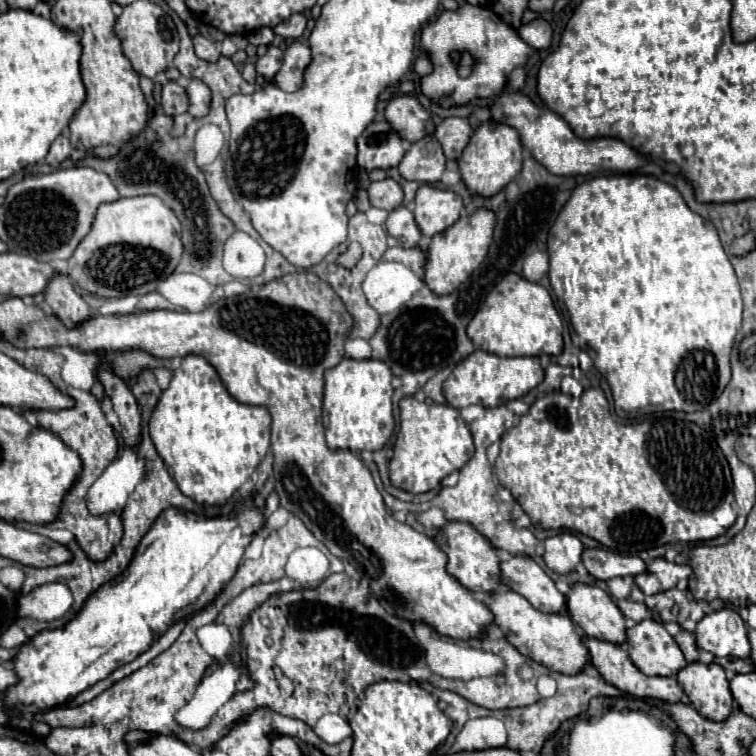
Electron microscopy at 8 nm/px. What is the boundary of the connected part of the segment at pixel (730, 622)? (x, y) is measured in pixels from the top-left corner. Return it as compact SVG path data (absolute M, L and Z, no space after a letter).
M720 609L706 615L696 627L698 647L716 657L750 657L750 641L742 617L732 609Z

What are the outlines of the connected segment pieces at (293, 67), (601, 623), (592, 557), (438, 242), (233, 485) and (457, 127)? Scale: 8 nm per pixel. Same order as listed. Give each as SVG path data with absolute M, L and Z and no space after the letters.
M292 41L284 51L282 67L274 75L272 83L278 85L282 91L296 91L302 85L304 69L308 67L310 59L312 59L310 47L302 41Z
M576 583L568 593L568 613L586 637L608 643L626 643L626 619L616 603L596 585Z
M585 548L582 553L582 563L588 573L596 579L608 581L612 577L626 577L626 575L640 575L646 563L640 557L618 555L616 551L607 548Z
M478 209L472 217L460 217L448 231L434 235L430 247L426 251L424 263L424 283L430 287L434 295L450 295L468 275L482 263L492 243L492 229L494 229L494 213L486 209Z
M200 355L182 359L180 369L174 371L170 387L160 395L158 405L150 417L150 437L156 445L164 465L172 469L172 477L180 491L198 505L224 505L256 471L270 447L270 413L266 407L244 405L228 395L216 369Z
M446 117L438 127L436 127L436 139L440 141L446 159L458 159L468 145L470 139L470 125L466 119L460 117Z

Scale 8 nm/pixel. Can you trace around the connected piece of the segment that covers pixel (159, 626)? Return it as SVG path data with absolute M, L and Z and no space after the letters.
M240 501L236 509L228 517L214 517L206 519L202 515L194 515L182 509L166 509L150 527L150 531L140 541L136 555L130 567L118 575L112 583L102 585L96 593L92 593L80 613L66 623L64 631L40 631L36 637L28 639L16 657L12 659L16 675L20 675L20 683L16 687L8 687L4 691L4 703L18 713L42 713L54 707L64 705L66 701L74 699L84 689L92 687L94 683L106 679L118 667L134 661L142 655L162 633L170 629L180 617L194 615L202 607L214 601L214 597L226 587L226 583L234 577L244 549L254 539L254 533L264 525L262 509L254 507L252 501Z

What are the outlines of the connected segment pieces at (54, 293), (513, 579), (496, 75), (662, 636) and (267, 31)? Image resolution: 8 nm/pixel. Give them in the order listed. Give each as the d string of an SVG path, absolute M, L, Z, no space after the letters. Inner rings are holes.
M56 273L48 281L48 287L44 289L44 301L68 327L74 327L92 315L84 299L74 291L66 273Z
M512 557L500 565L502 583L526 597L538 611L564 613L566 597L556 589L554 581L530 557Z
M470 3L460 5L456 11L444 11L436 21L428 23L422 29L420 47L430 53L430 59L434 61L434 71L426 77L422 77L420 87L422 93L432 99L434 103L442 107L462 105L468 103L474 97L494 97L498 95L508 81L508 75L514 67L522 67L530 57L530 45L526 45L516 29L508 23L504 23L494 11L486 7L476 7ZM452 51L468 51L476 63L470 73L470 77L462 79L458 77L458 69L450 61Z
M646 619L636 627L628 629L628 655L644 675L672 677L688 663L662 623Z
M262 27L260 31L254 31L248 35L248 41L252 45L270 45L274 39L274 31L270 27Z

